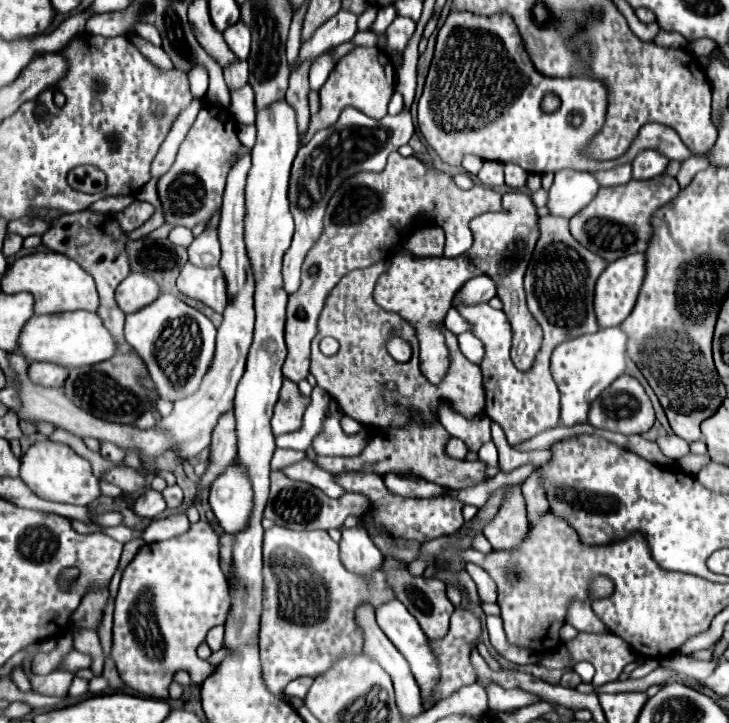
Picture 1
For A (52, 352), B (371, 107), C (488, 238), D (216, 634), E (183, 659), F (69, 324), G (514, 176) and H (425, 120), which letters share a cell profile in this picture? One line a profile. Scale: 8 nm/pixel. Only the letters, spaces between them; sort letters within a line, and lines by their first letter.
A F
B
C
D
E
G
H

